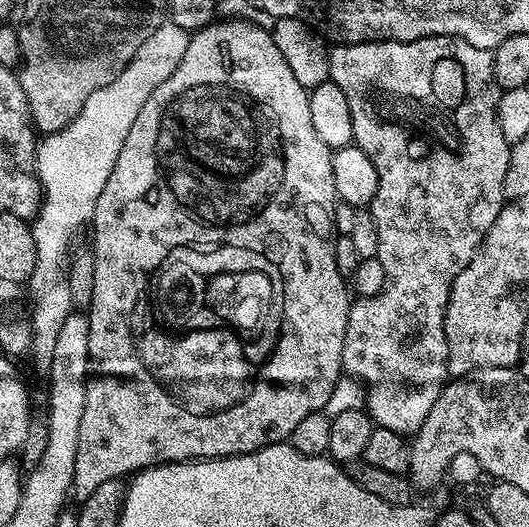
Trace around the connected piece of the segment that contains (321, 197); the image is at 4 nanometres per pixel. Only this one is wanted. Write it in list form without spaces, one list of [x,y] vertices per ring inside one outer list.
[[[226,19],[223,23],[215,21],[206,27],[201,27],[199,31],[193,32],[188,41],[188,49],[184,49],[184,58],[180,60],[180,65],[176,65],[176,73],[172,73],[172,77],[168,77],[168,81],[164,81],[164,85],[159,85],[153,91],[152,97],[148,97],[148,101],[144,101],[144,109],[140,109],[140,114],[136,116],[136,121],[132,121],[132,129],[128,129],[128,137],[124,137],[124,146],[120,149],[120,157],[116,157],[116,165],[112,165],[112,173],[108,173],[108,181],[104,181],[104,189],[100,193],[98,204],[94,207],[92,216],[94,244],[92,244],[92,250],[96,261],[96,282],[94,288],[92,288],[92,301],[88,308],[89,321],[102,321],[104,315],[107,316],[106,319],[109,319],[110,313],[138,311],[140,300],[143,298],[143,286],[153,276],[158,262],[164,261],[173,248],[193,246],[196,249],[200,246],[200,241],[230,241],[230,243],[254,247],[258,251],[266,251],[268,257],[274,259],[274,261],[268,261],[268,263],[276,271],[276,279],[270,277],[266,271],[260,271],[260,269],[224,269],[224,267],[216,269],[216,271],[200,271],[198,269],[198,333],[228,333],[236,341],[236,345],[240,349],[240,355],[198,355],[198,384],[196,385],[198,387],[198,419],[194,419],[194,415],[186,415],[186,411],[178,411],[178,407],[170,407],[170,397],[164,395],[162,391],[158,391],[157,387],[153,387],[152,380],[144,374],[142,367],[139,366],[135,359],[130,359],[130,355],[98,355],[98,371],[102,371],[102,375],[106,375],[106,379],[98,379],[98,383],[94,383],[94,391],[90,391],[90,407],[84,407],[84,417],[80,417],[80,441],[76,445],[76,465],[74,466],[74,482],[72,484],[72,499],[73,502],[75,499],[75,504],[81,505],[84,501],[88,501],[88,497],[92,497],[94,490],[104,481],[121,480],[123,478],[122,475],[130,477],[146,467],[156,467],[160,463],[184,463],[196,459],[223,459],[229,455],[247,455],[253,451],[264,449],[273,443],[287,442],[292,429],[296,429],[296,425],[300,425],[300,421],[304,421],[304,417],[308,417],[308,413],[316,413],[325,408],[328,397],[332,397],[332,389],[336,389],[336,381],[343,378],[344,375],[342,369],[344,333],[348,329],[348,313],[352,302],[347,280],[340,273],[340,269],[336,269],[336,257],[334,256],[336,232],[332,214],[335,202],[336,196],[334,182],[332,181],[332,149],[328,145],[324,145],[324,141],[320,141],[320,137],[316,134],[316,128],[312,125],[312,109],[310,108],[310,97],[307,88],[302,87],[300,81],[296,81],[296,76],[292,74],[292,68],[288,66],[288,61],[284,61],[284,53],[280,53],[280,49],[276,49],[276,41],[273,34],[267,28],[265,31],[260,24],[249,23],[246,19]]]

